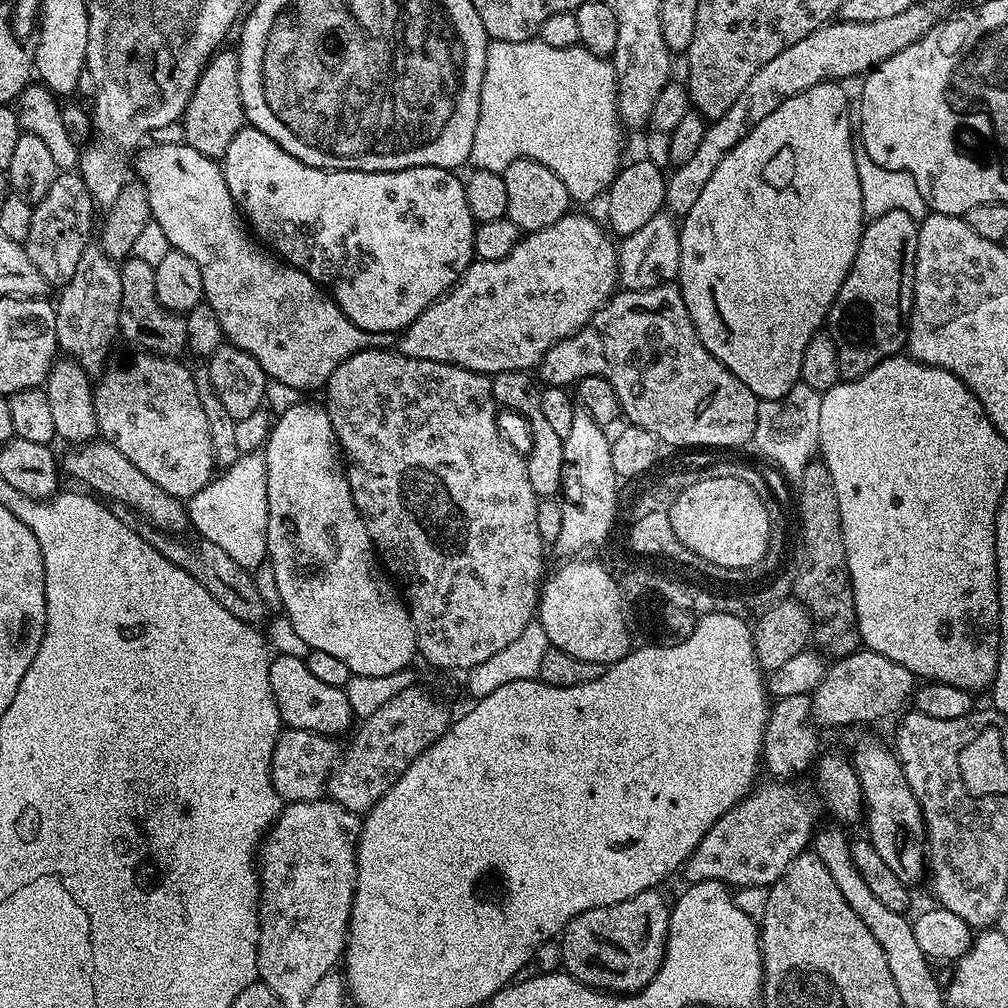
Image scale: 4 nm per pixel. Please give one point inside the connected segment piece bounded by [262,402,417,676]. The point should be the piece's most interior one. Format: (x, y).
(332, 586)

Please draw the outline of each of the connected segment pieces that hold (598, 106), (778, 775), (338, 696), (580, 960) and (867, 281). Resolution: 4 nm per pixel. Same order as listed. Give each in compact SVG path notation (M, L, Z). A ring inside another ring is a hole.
M533 38L526 42L492 40L489 43L486 50L486 70L482 78L478 130L474 130L474 146L472 147L470 157L470 164L473 169L481 168L482 170L503 173L504 168L510 166L510 162L515 160L542 162L542 166L554 170L554 174L558 174L558 178L562 178L562 186L566 186L566 190L574 202L592 200L599 192L600 195L607 193L613 178L616 177L616 173L622 167L622 159L620 160L620 132L622 133L622 125L620 123L620 115L618 114L618 102L616 101L616 71L611 59L590 54L590 50L579 46L575 48L546 46L546 42L542 42L539 38Z
M793 694L790 698L782 698L776 700L771 705L766 730L764 731L764 754L762 757L763 767L768 768L769 777L775 778L780 782L792 782L803 772L811 773L814 765L817 763L818 757L821 755L820 736L818 725L812 718L812 698L809 694Z
M273 655L268 665L270 690L274 694L274 702L280 711L281 721L287 727L310 730L329 738L339 737L339 732L353 727L354 717L344 689L326 686L326 682L318 682L318 678L310 674L307 663L301 657L299 660L296 656Z
M649 890L642 894L634 894L634 898L626 898L610 906L591 908L573 916L572 921L566 925L559 937L564 959L563 971L572 979L579 980L581 984L602 992L631 994L645 988L659 974L666 954L670 904L669 901L664 901L660 894L659 891Z
M902 210L875 217L865 227L858 254L842 290L828 311L826 330L838 346L838 370L845 380L856 380L878 362L901 355L908 342L908 315L912 312L918 222Z

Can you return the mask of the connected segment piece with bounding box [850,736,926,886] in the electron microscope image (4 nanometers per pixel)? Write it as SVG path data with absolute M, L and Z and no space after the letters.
M862 737L853 746L852 752L850 759L864 795L866 820L868 816L867 839L874 846L874 850L878 850L882 862L886 862L886 866L890 866L890 870L898 874L901 882L915 886L926 876L926 833L918 798L914 798L910 782L906 782L906 774L895 751L889 745L887 748L878 737Z

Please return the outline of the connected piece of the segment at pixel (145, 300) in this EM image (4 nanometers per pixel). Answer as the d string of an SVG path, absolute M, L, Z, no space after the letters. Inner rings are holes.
M129 258L123 261L122 267L120 268L120 277L122 278L122 306L120 307L120 330L119 335L121 337L125 336L126 339L129 340L130 343L133 344L133 349L143 350L146 352L151 352L154 356L166 356L169 358L179 357L183 353L185 349L188 347L188 335L186 334L186 322L184 321L184 316L177 314L175 312L171 312L168 308L164 308L162 306L162 302L158 302L158 298L156 297L156 287L154 286L154 274L156 273L155 267L151 264L147 264L146 262L142 262L141 260L135 258Z

